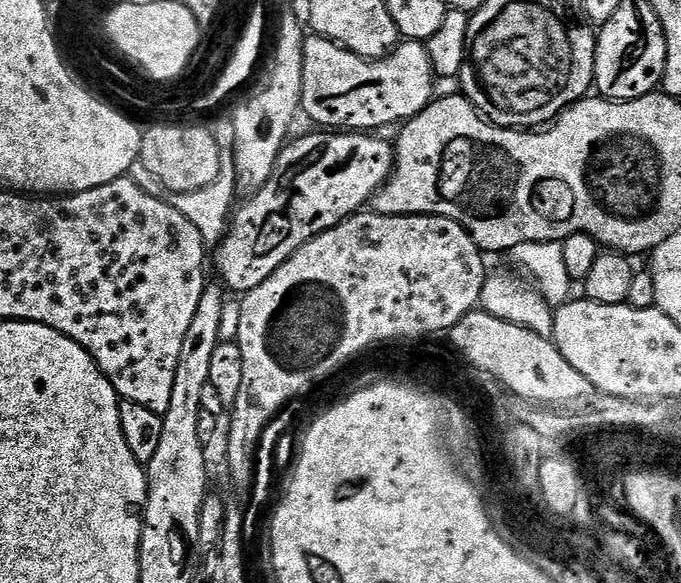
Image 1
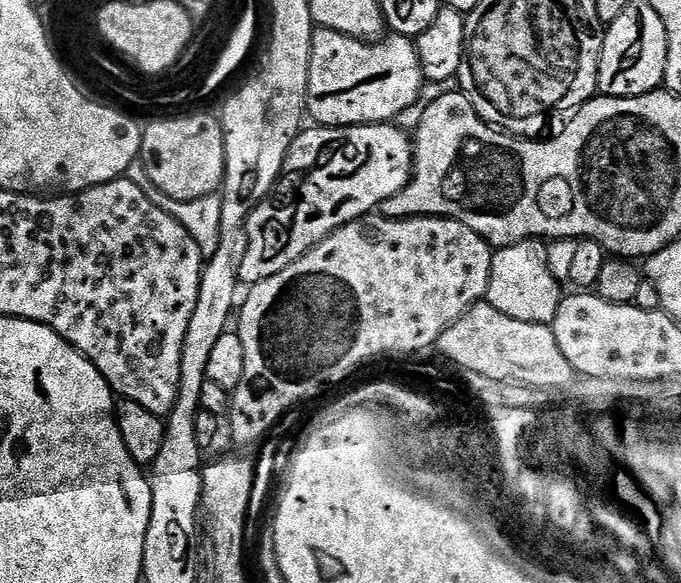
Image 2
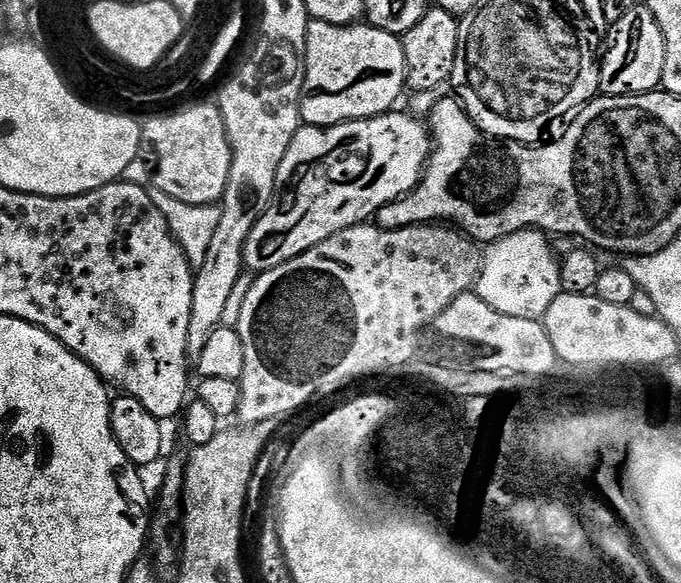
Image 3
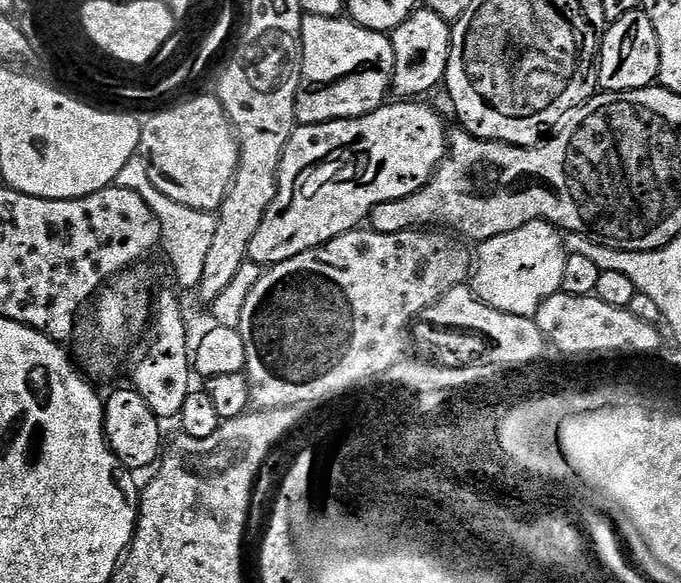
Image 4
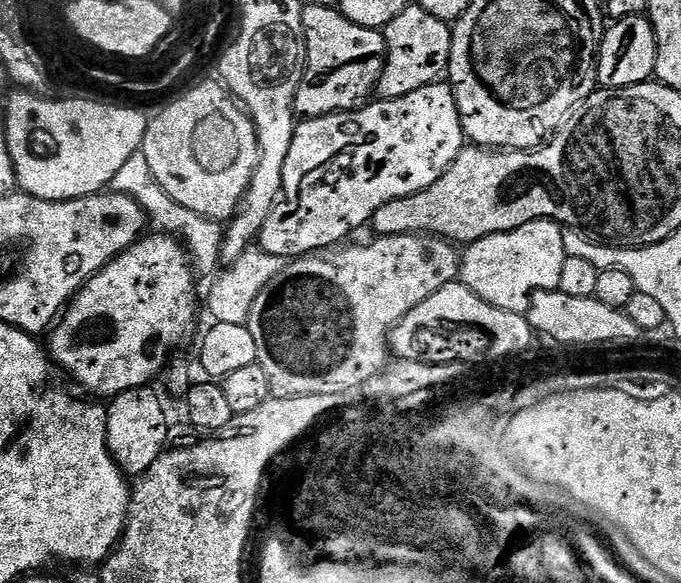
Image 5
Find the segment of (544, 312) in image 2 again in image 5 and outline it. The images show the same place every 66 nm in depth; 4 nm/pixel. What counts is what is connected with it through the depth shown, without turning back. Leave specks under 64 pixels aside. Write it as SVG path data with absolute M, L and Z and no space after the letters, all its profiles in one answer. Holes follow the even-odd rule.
M526 220L515 225L509 232L496 232L478 239L465 247L461 255L460 280L468 289L474 290L480 298L492 306L511 312L527 313L531 295L540 291L559 289L559 275L565 262L565 229L555 220Z

